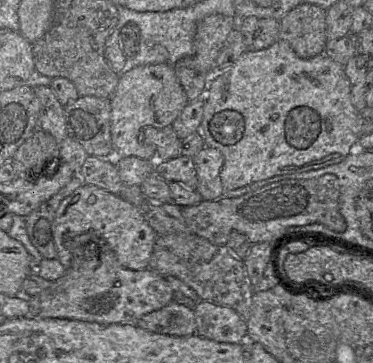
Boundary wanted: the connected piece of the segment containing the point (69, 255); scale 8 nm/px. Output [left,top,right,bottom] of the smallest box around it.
[53,185,158,270]

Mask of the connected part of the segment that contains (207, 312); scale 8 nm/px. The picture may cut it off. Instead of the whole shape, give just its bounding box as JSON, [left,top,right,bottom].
[194,300,247,342]

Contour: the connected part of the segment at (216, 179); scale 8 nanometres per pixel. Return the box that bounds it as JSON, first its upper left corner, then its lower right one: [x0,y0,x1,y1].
[193,147,224,201]

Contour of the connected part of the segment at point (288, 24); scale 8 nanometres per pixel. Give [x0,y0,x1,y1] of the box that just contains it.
[279,3,328,59]

